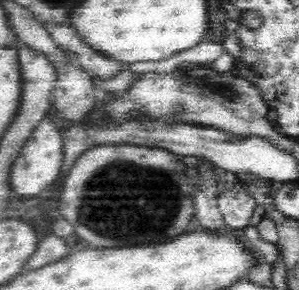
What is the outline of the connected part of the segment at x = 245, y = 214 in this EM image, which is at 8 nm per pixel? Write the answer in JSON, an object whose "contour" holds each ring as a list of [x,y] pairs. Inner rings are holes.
{"contour":[[[230,185],[226,191],[217,197],[217,205],[224,217],[227,228],[232,231],[241,231],[250,224],[254,216],[256,202],[245,190]]]}

